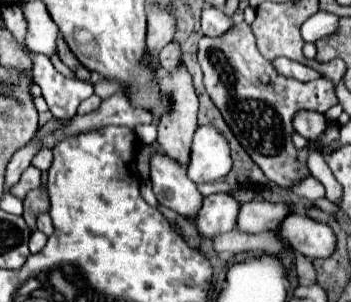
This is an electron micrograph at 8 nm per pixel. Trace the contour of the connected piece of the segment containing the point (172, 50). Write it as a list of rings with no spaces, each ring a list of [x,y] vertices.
[[[171,41],[171,43],[159,53],[159,61],[161,61],[161,67],[163,67],[167,73],[177,71],[177,67],[179,67],[179,63],[181,63],[181,45],[179,45],[179,41]]]

